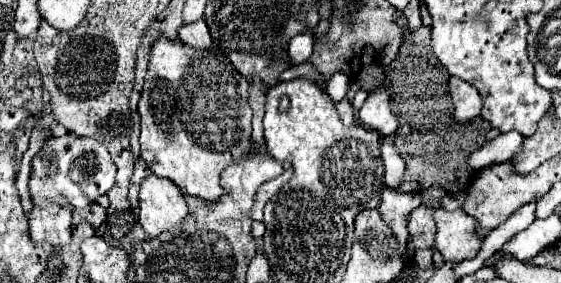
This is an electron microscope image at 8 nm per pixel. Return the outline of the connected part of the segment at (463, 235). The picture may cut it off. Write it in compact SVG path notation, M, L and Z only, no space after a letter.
M444 208L434 210L434 220L438 226L436 250L446 262L470 260L478 254L482 240L476 236L476 222L462 210L448 212Z

